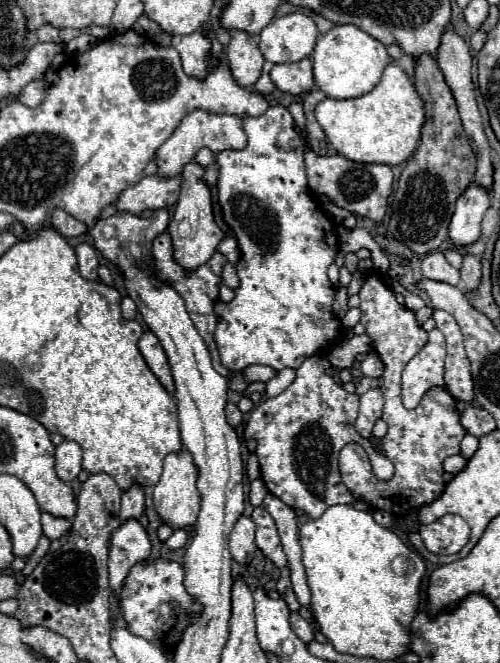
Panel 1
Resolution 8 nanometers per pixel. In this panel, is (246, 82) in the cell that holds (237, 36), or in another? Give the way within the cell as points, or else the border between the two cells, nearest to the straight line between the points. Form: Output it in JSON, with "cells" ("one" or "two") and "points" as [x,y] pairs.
{"cells":"one","points":[[232,54],[243,68]]}

